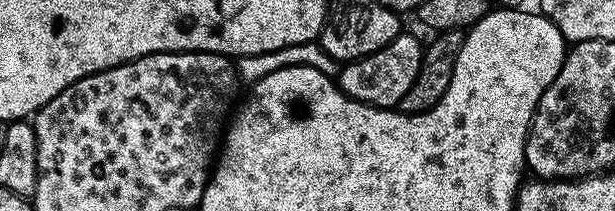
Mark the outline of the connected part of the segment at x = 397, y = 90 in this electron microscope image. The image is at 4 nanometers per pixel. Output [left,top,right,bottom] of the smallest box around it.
[334,32,424,108]

